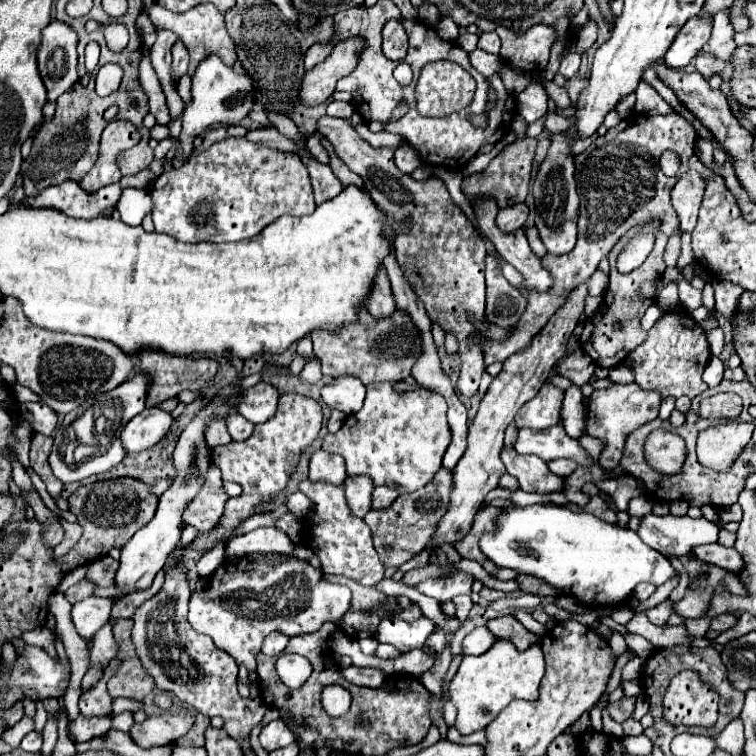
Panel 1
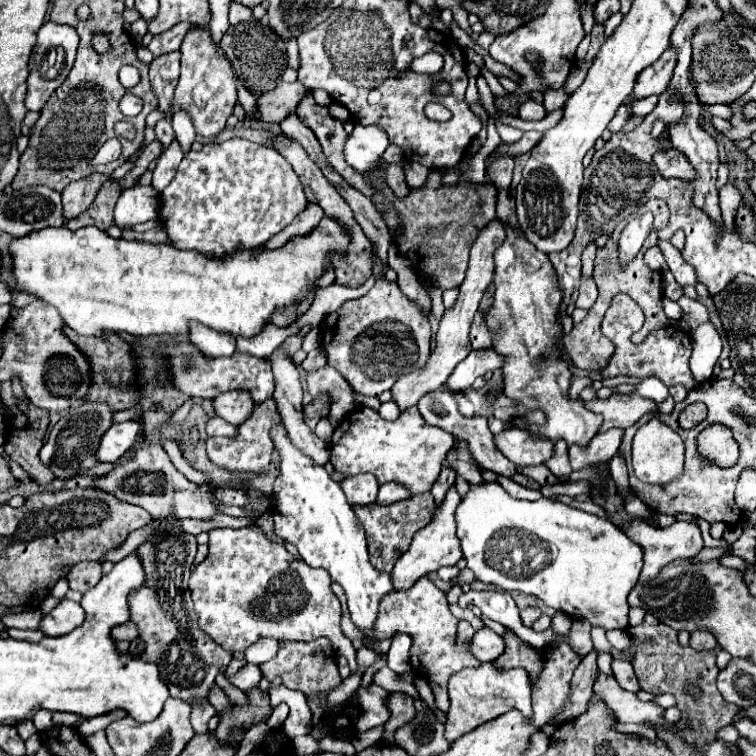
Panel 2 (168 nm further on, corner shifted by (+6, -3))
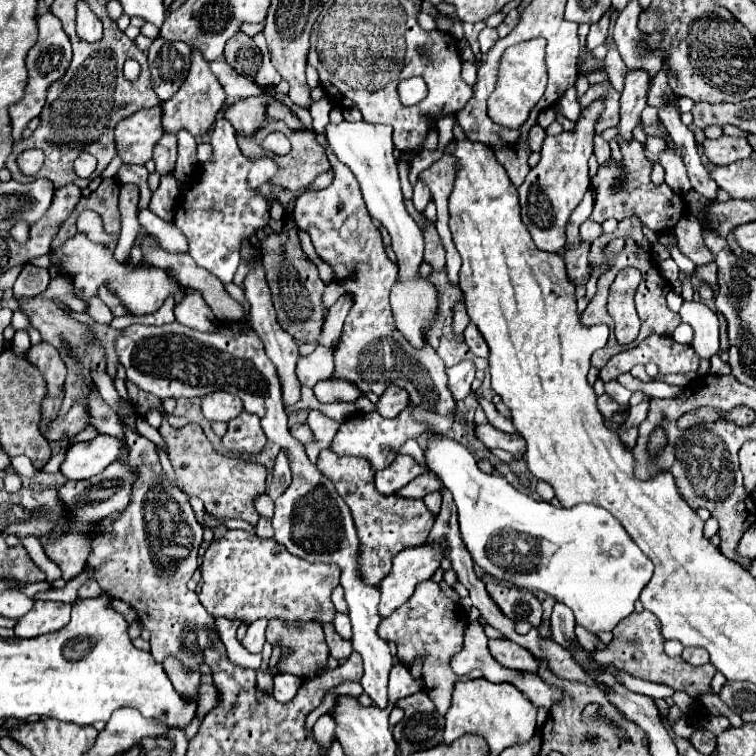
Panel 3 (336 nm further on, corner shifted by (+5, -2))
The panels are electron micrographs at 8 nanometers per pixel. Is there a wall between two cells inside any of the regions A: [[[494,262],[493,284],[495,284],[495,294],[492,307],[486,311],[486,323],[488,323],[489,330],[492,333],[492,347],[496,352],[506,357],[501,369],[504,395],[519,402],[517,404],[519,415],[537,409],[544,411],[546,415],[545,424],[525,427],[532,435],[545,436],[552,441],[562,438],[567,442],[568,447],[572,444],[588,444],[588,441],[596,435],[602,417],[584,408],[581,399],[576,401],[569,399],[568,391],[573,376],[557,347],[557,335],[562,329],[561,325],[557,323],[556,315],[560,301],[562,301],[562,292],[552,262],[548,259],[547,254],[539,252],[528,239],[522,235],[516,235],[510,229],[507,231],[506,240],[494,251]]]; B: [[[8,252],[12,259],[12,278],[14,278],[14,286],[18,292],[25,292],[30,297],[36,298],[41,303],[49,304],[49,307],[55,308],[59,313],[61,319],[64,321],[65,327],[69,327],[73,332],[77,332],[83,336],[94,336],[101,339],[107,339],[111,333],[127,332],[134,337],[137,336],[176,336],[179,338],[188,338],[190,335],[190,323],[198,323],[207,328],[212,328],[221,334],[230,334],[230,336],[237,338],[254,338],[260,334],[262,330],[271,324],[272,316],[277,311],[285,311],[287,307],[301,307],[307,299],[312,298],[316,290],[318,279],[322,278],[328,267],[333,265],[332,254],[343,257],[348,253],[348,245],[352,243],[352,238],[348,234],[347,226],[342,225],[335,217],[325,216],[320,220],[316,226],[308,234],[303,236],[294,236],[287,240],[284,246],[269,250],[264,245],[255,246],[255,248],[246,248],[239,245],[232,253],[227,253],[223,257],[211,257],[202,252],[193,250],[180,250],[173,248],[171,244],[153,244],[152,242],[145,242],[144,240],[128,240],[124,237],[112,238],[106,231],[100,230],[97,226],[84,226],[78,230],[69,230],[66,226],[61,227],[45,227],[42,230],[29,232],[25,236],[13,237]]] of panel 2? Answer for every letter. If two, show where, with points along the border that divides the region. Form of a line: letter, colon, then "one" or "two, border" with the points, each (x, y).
A: one
B: one

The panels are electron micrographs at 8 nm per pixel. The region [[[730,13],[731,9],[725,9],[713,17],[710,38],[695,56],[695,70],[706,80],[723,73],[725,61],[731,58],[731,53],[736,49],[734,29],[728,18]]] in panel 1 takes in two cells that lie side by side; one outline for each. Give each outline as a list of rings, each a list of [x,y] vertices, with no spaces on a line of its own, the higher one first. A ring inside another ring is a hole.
[[[725,9],[713,17],[710,38],[697,55],[710,53],[723,61],[731,58],[731,53],[734,52],[737,45],[734,41],[734,29],[728,18],[730,13],[731,9]]]
[[[701,53],[695,56],[697,61],[695,70],[701,73],[706,80],[709,80],[713,75],[721,75],[725,69],[725,61],[710,55],[710,53]]]

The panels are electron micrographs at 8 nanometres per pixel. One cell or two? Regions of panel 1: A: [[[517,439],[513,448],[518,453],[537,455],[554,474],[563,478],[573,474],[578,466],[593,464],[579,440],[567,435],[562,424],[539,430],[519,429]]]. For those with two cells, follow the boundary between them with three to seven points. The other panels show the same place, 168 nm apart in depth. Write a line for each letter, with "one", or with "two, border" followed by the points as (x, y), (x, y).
A: two, border (546, 463), (554, 458), (563, 457), (573, 460), (578, 465)

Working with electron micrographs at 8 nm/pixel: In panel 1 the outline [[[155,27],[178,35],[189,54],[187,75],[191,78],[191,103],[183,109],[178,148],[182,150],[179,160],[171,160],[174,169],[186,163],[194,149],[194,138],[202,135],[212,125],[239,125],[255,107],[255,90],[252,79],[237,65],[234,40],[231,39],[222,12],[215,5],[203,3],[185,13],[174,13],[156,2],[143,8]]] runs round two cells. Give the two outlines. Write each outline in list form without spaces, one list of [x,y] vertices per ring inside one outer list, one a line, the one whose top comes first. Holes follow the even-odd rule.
[[[156,2],[152,3],[150,7],[143,8],[144,13],[148,15],[150,21],[155,27],[169,30],[178,35],[179,40],[182,40],[184,46],[188,50],[189,54],[189,67],[187,75],[190,78],[194,76],[195,70],[200,63],[209,57],[209,55],[217,55],[220,60],[228,65],[237,65],[237,54],[235,49],[234,40],[231,39],[228,30],[226,30],[226,24],[222,12],[218,11],[215,5],[211,3],[203,3],[185,13],[174,13],[169,9],[162,8],[157,5]]]
[[[211,54],[197,66],[191,78],[191,103],[183,109],[181,133],[178,148],[182,150],[179,160],[171,160],[174,169],[186,163],[194,149],[194,138],[202,135],[212,125],[239,125],[255,107],[255,90],[252,79],[239,65],[228,66],[217,55]]]

